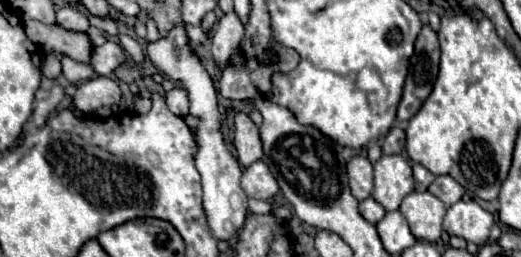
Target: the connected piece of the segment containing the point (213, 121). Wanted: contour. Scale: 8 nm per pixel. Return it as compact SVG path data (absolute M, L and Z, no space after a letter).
M174 24L172 30L166 36L162 36L160 40L148 42L146 56L152 60L152 64L164 76L176 78L182 84L182 88L188 92L190 114L194 118L198 118L198 126L196 126L196 134L194 134L196 144L198 144L198 152L194 156L194 162L196 162L196 168L202 176L202 190L204 190L202 206L206 212L208 228L216 240L234 240L238 228L244 224L244 216L248 212L248 206L246 206L246 194L240 186L242 168L222 138L222 118L218 112L218 98L216 98L218 92L214 88L214 82L212 82L210 74L206 72L202 60L198 58L198 54L190 46L190 38L188 38L186 28L180 24Z

